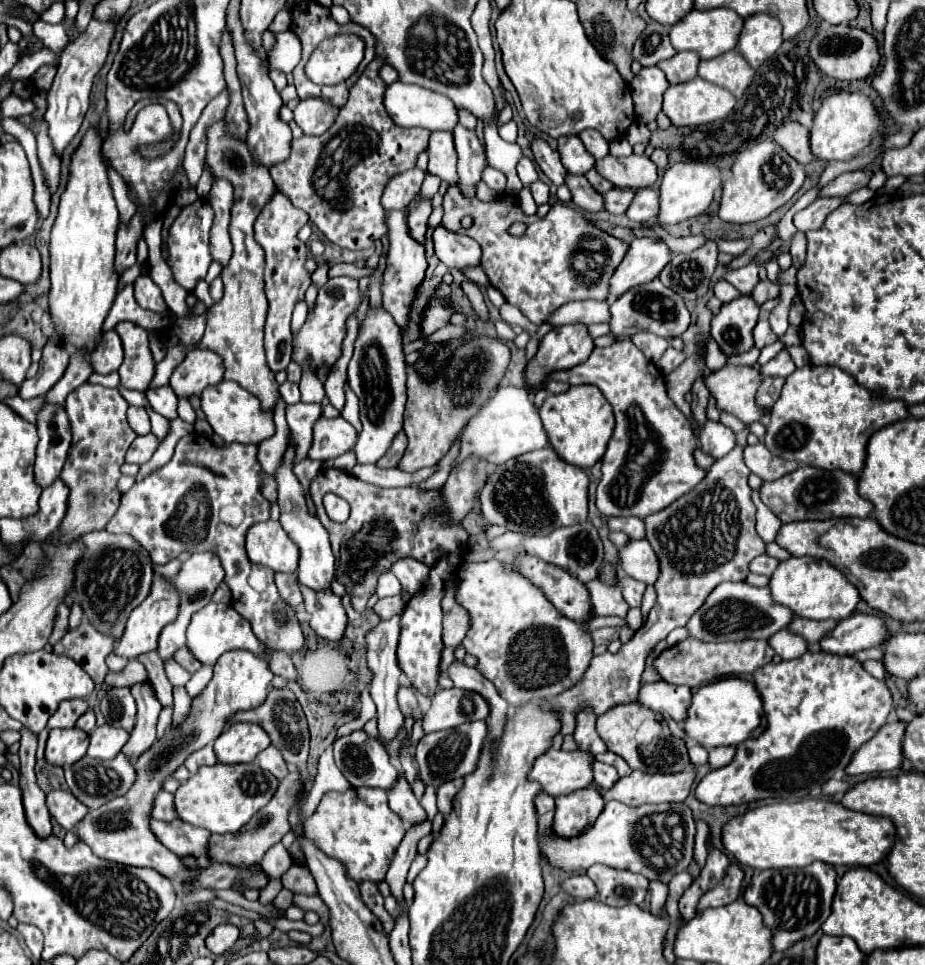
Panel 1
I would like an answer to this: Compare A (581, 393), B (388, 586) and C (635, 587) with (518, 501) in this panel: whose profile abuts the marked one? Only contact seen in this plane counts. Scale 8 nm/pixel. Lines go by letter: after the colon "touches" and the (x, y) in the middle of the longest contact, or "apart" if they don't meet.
A: touches (565, 460)
B: apart
C: apart

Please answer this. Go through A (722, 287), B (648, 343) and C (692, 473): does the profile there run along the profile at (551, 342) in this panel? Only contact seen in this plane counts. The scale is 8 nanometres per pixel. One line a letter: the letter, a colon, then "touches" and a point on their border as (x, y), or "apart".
A: apart
B: apart
C: touches (573, 366)

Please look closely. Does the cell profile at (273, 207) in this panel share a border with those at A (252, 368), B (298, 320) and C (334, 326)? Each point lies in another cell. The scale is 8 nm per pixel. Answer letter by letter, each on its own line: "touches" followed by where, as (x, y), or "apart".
A: touches (263, 282)
B: touches (291, 316)
C: touches (292, 347)

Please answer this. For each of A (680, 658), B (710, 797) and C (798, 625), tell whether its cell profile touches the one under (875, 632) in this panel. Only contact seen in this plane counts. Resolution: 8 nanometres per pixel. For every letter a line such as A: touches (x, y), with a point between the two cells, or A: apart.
A: apart
B: touches (836, 654)
C: touches (830, 631)

